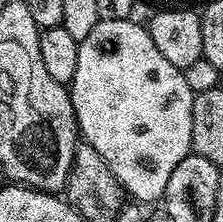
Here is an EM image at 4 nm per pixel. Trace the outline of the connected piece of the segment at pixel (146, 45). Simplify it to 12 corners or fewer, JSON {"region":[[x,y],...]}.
{"region":[[101,20],[68,92],[126,195],[160,203],[194,94],[142,23]]}

